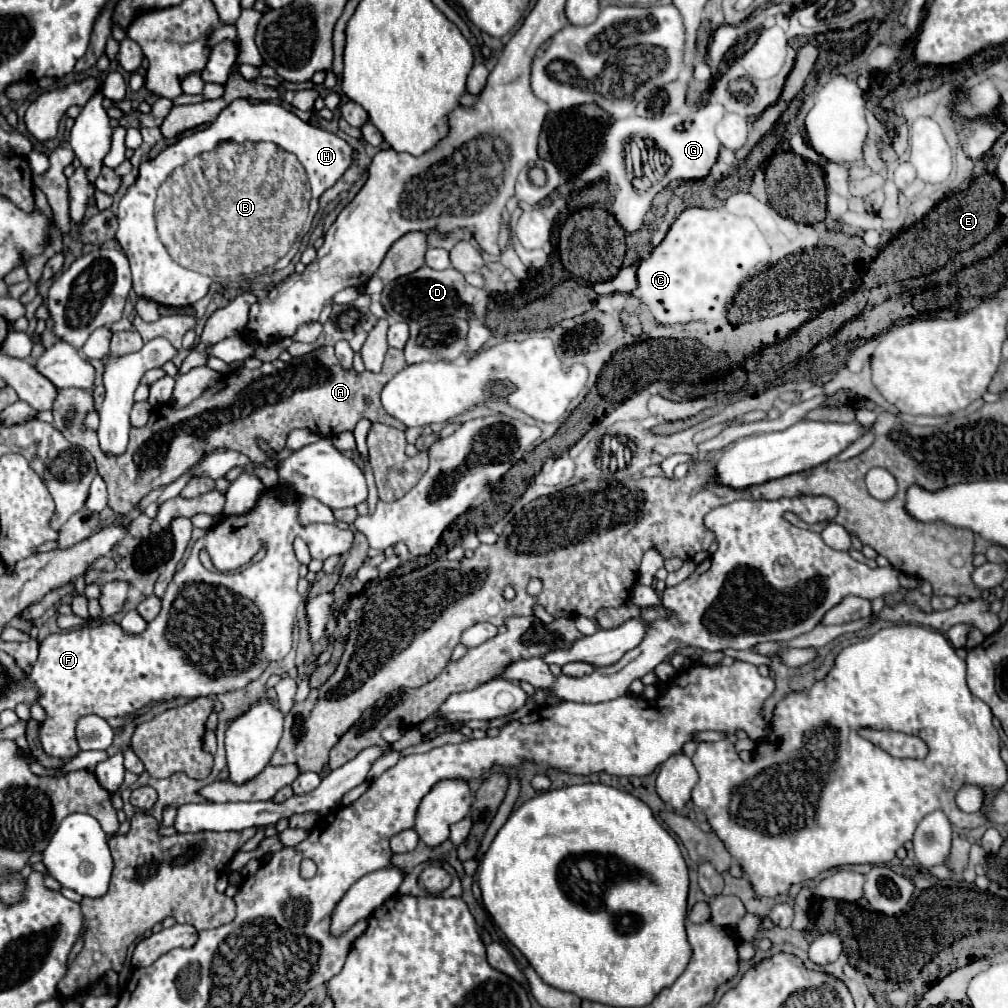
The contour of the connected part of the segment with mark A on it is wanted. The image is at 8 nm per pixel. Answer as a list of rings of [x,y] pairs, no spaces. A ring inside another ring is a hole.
[[[325,345],[321,349],[315,349],[299,359],[293,359],[291,363],[283,363],[283,361],[271,361],[271,363],[263,363],[263,367],[259,369],[237,369],[233,371],[231,375],[227,375],[225,379],[219,381],[219,385],[215,387],[209,387],[201,397],[197,397],[189,407],[185,409],[177,409],[173,405],[161,405],[161,407],[155,407],[151,411],[151,417],[147,421],[147,425],[139,427],[139,429],[131,429],[129,433],[129,445],[127,445],[127,451],[119,457],[105,457],[105,453],[101,451],[99,447],[99,441],[97,441],[97,433],[91,431],[91,429],[85,429],[83,427],[83,421],[85,421],[85,415],[89,411],[93,411],[93,397],[91,393],[83,391],[83,389],[57,389],[57,399],[53,401],[53,425],[57,429],[63,431],[63,435],[71,441],[71,443],[77,443],[81,447],[85,447],[97,461],[97,469],[99,469],[99,475],[103,477],[103,481],[107,483],[107,489],[109,489],[109,507],[117,513],[117,515],[127,515],[151,489],[155,487],[163,487],[163,485],[169,485],[171,481],[175,481],[179,475],[187,473],[201,457],[201,453],[209,451],[209,449],[217,449],[217,447],[227,447],[227,449],[235,449],[235,451],[241,451],[245,453],[247,457],[255,463],[263,463],[268,459],[266,453],[263,453],[259,447],[257,447],[257,437],[263,437],[275,451],[283,451],[285,449],[285,441],[287,441],[287,435],[289,431],[293,429],[311,429],[313,433],[317,435],[325,435],[325,437],[331,437],[331,435],[339,435],[343,431],[353,431],[357,421],[359,419],[369,419],[369,421],[375,423],[385,423],[385,425],[393,425],[401,431],[407,431],[407,427],[397,421],[395,417],[391,417],[389,413],[386,413],[382,407],[380,401],[381,389],[385,387],[385,383],[395,375],[399,373],[401,369],[405,369],[407,363],[405,363],[405,355],[403,351],[397,351],[397,349],[389,349],[387,351],[387,357],[385,357],[385,363],[383,363],[383,371],[381,373],[371,373],[371,371],[363,371],[361,375],[357,375],[357,371],[349,369],[345,371],[341,367],[341,363],[337,363],[337,357],[333,353],[333,347],[331,345]],[[369,395],[371,403],[365,403],[363,397]],[[69,409],[77,409],[77,417],[75,421],[65,427],[63,423],[63,417],[67,415]]]

